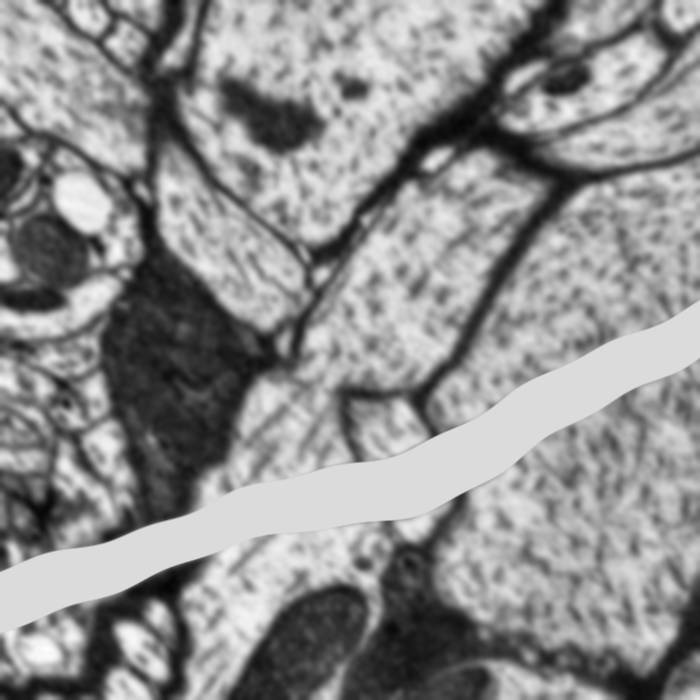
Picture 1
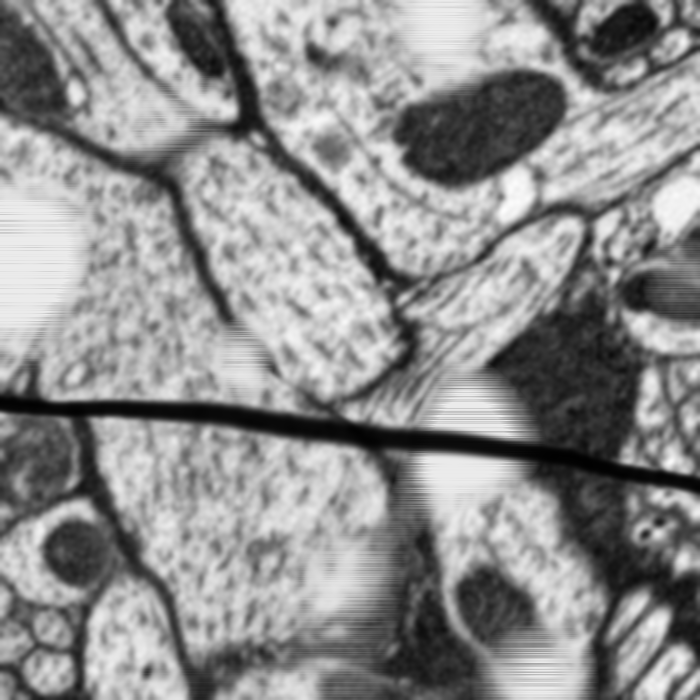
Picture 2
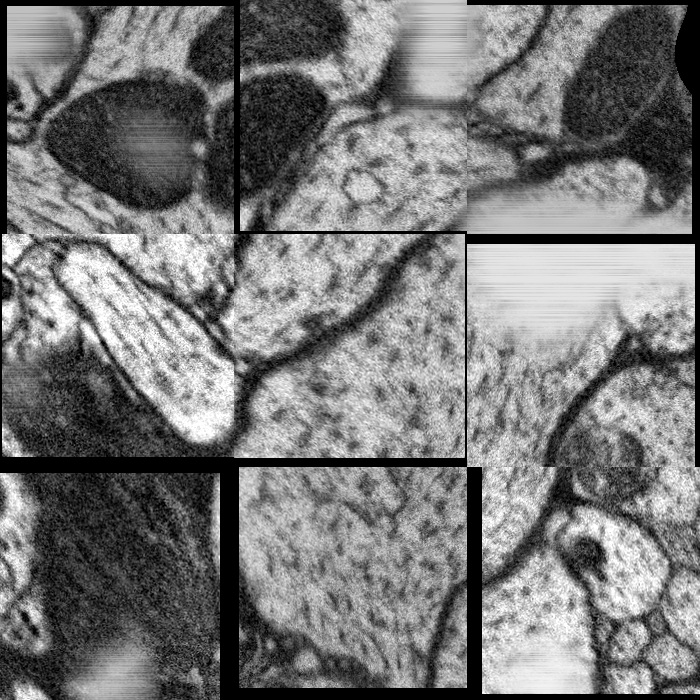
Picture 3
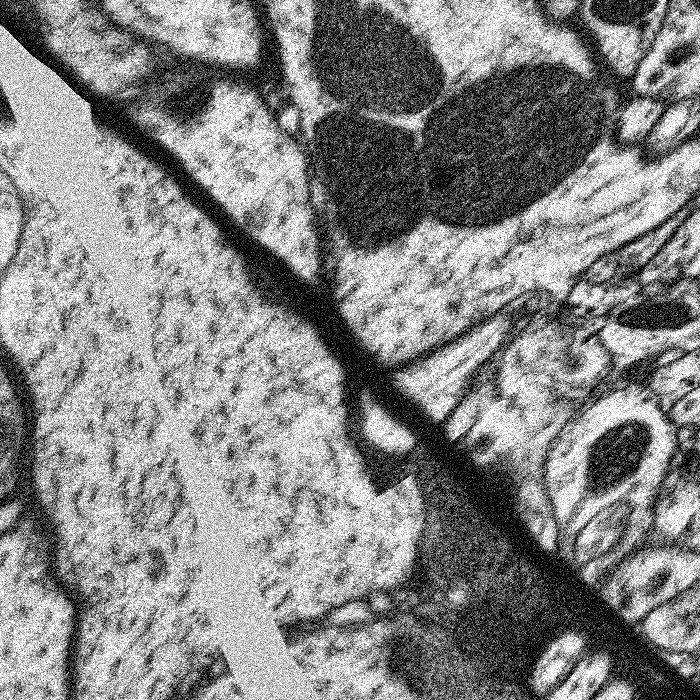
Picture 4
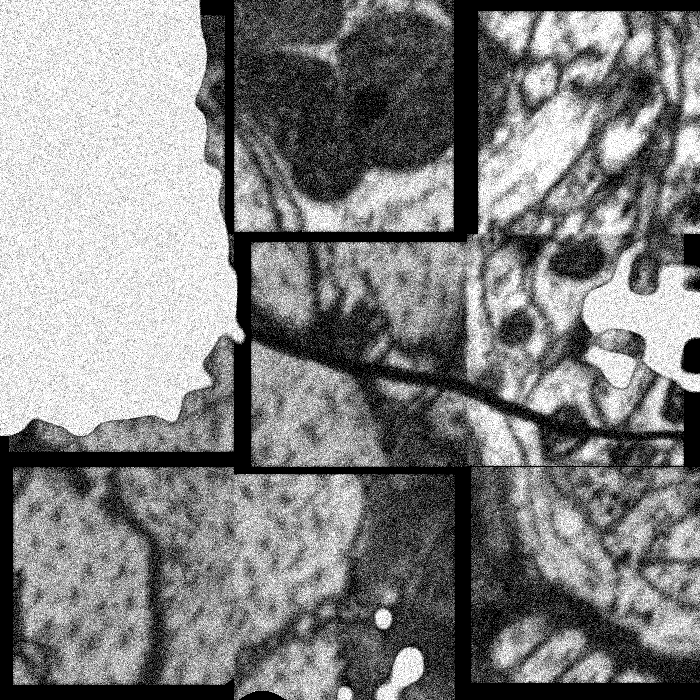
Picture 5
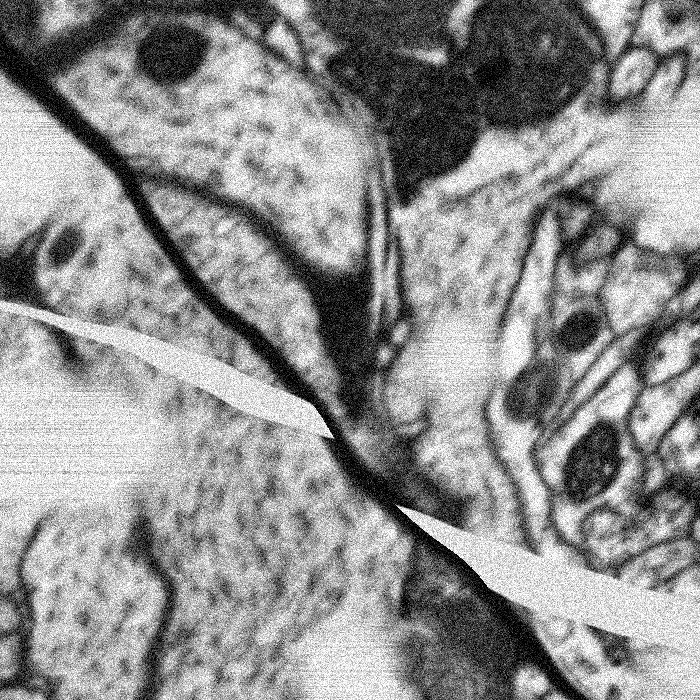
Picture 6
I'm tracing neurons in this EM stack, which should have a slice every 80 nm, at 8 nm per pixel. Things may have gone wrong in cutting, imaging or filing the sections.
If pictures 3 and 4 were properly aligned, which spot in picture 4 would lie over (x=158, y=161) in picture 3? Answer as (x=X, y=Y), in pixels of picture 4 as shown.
(x=468, y=176)

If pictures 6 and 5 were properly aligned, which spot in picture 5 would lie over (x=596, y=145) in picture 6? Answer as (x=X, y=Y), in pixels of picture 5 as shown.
(x=532, y=159)

